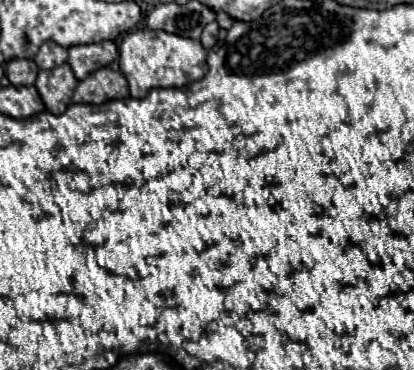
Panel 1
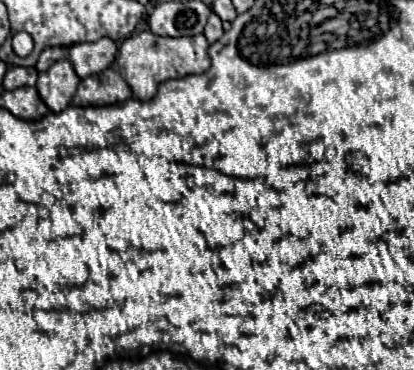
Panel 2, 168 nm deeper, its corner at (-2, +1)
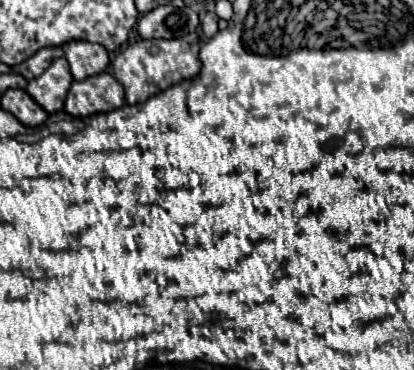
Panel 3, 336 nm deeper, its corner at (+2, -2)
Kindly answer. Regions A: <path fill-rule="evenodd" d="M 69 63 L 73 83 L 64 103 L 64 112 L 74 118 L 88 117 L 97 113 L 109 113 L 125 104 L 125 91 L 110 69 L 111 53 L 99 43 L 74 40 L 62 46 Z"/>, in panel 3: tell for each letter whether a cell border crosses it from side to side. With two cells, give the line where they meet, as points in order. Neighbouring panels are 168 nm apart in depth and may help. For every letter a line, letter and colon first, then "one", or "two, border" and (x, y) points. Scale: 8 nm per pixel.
A: two, border (108, 70), (92, 74), (81, 80), (74, 80)

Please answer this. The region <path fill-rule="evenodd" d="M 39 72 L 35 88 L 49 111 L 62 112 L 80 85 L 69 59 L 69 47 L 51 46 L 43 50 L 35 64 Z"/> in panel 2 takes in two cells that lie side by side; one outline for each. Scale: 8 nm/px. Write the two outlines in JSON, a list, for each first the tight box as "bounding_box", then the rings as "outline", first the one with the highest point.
[{"bounding_box":[35,46,69,72],"outline":[[[51,46],[46,48],[41,52],[37,63],[35,64],[37,72],[44,72],[47,68],[50,68],[54,62],[63,60],[66,57],[69,57],[69,47]]]},{"bounding_box":[35,57,80,113],"outline":[[[66,57],[39,73],[35,88],[49,111],[58,113],[71,105],[71,100],[80,85],[80,79],[69,57]]]}]

